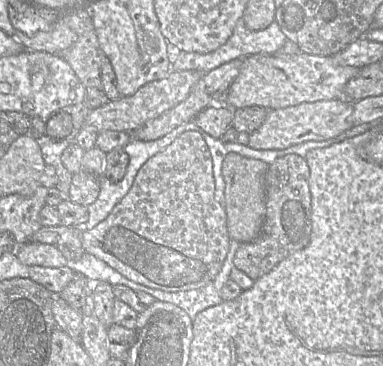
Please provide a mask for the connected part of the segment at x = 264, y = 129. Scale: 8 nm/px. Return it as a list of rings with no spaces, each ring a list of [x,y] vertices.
[[[344,99],[304,102],[281,109],[268,109],[263,124],[249,134],[248,146],[257,150],[281,150],[307,141],[338,137],[353,127],[352,111],[352,103]]]

